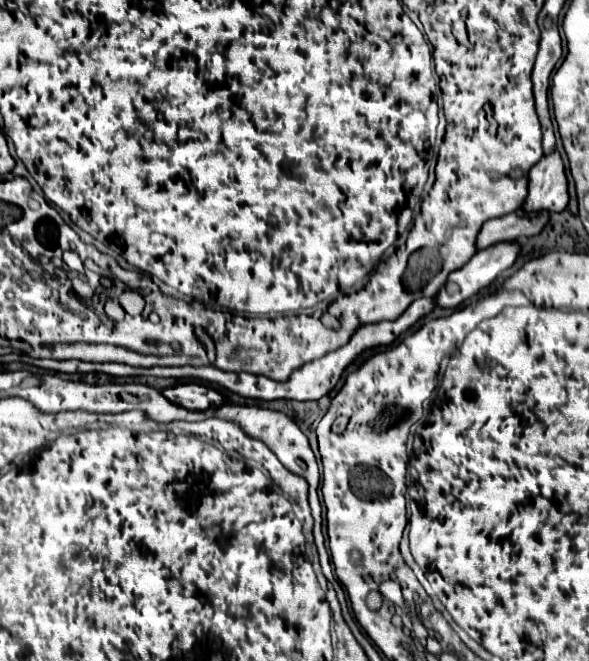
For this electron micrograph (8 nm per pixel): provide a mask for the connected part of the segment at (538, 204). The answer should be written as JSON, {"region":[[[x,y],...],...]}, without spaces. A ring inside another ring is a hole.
{"region":[[[558,150],[546,154],[530,170],[528,198],[524,202],[526,212],[562,212],[568,206],[568,188],[564,162]]]}

